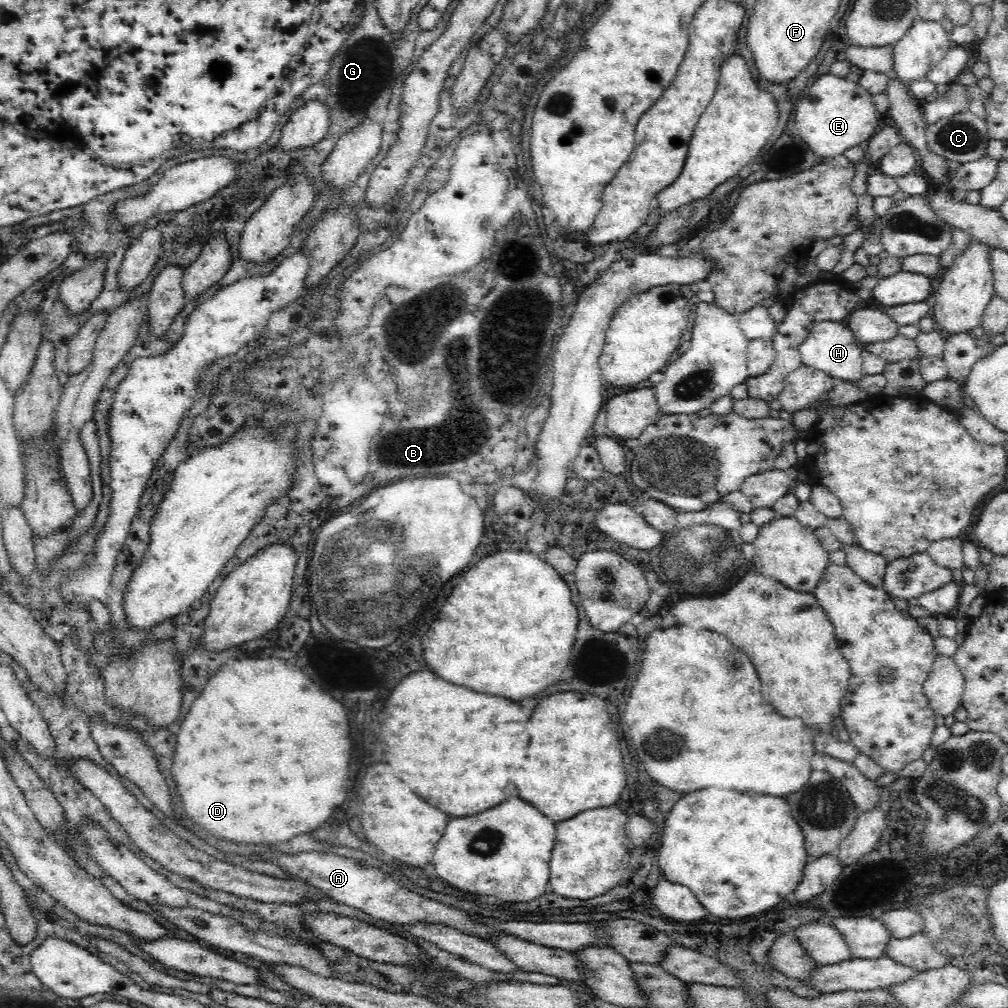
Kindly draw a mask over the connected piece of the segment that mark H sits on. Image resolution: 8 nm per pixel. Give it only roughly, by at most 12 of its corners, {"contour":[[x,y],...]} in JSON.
{"contour":[[824,321],[799,346],[804,365],[858,381],[863,345]]}

